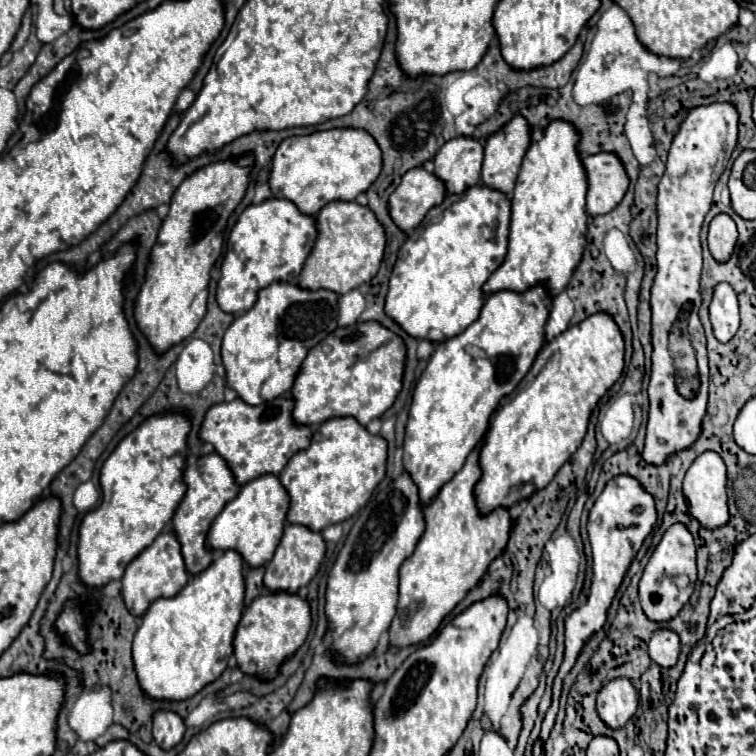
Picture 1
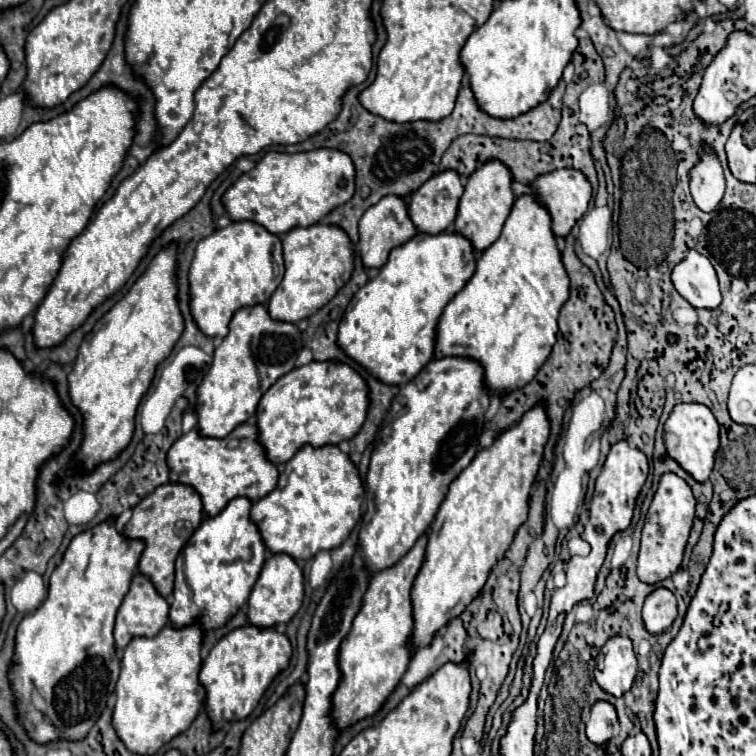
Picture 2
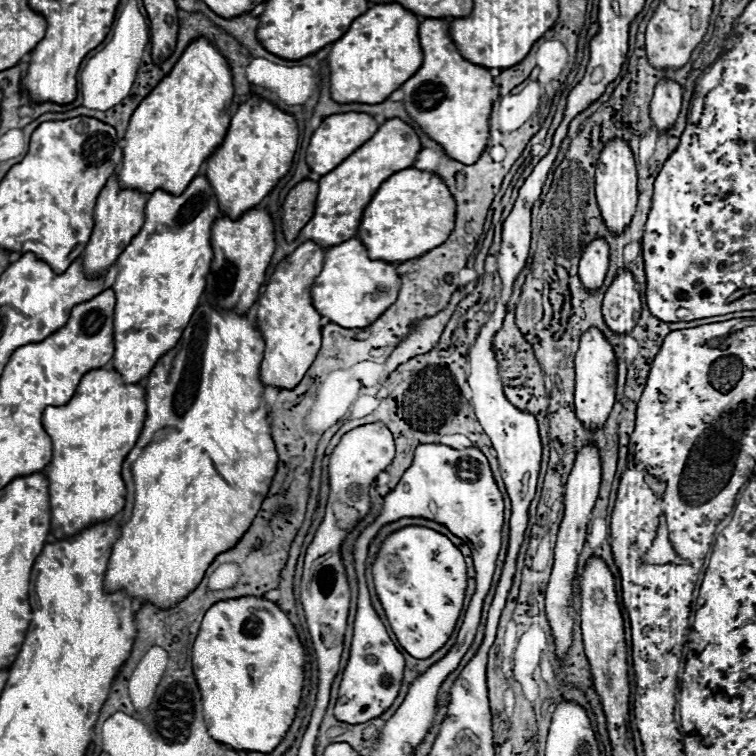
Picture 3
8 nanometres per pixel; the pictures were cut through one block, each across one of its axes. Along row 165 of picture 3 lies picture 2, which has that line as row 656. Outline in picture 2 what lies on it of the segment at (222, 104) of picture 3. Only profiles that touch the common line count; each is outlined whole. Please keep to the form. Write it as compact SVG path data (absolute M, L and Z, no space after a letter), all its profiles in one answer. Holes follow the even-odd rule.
M194 622L184 628L174 628L166 624L156 636L136 636L130 640L130 644L124 648L122 656L122 672L116 684L116 706L114 706L114 728L118 732L118 738L130 748L130 752L136 754L154 754L160 746L170 742L174 736L184 732L200 708L204 706L206 690L198 678L200 666L202 666L202 640L204 630L200 622Z

